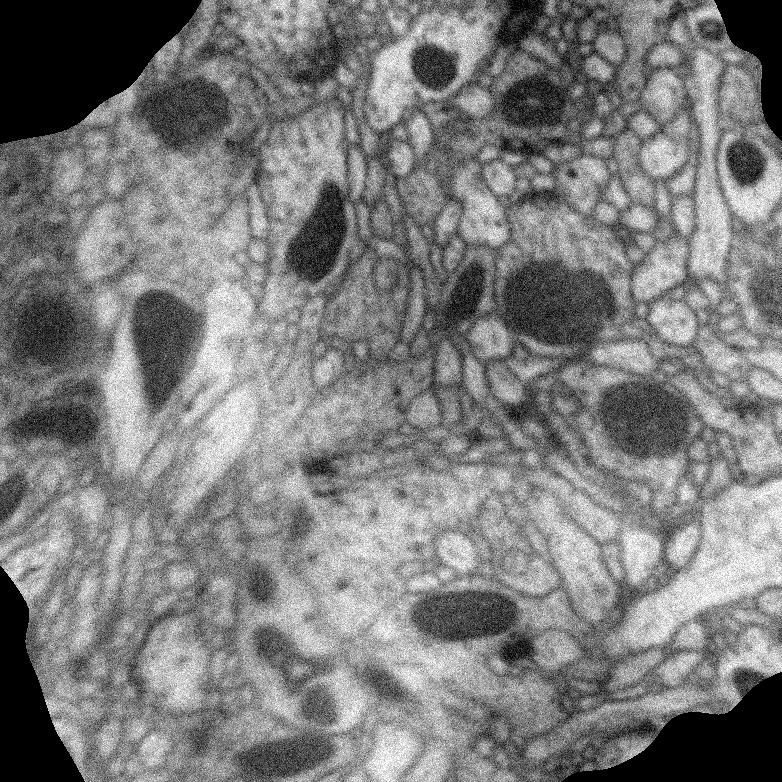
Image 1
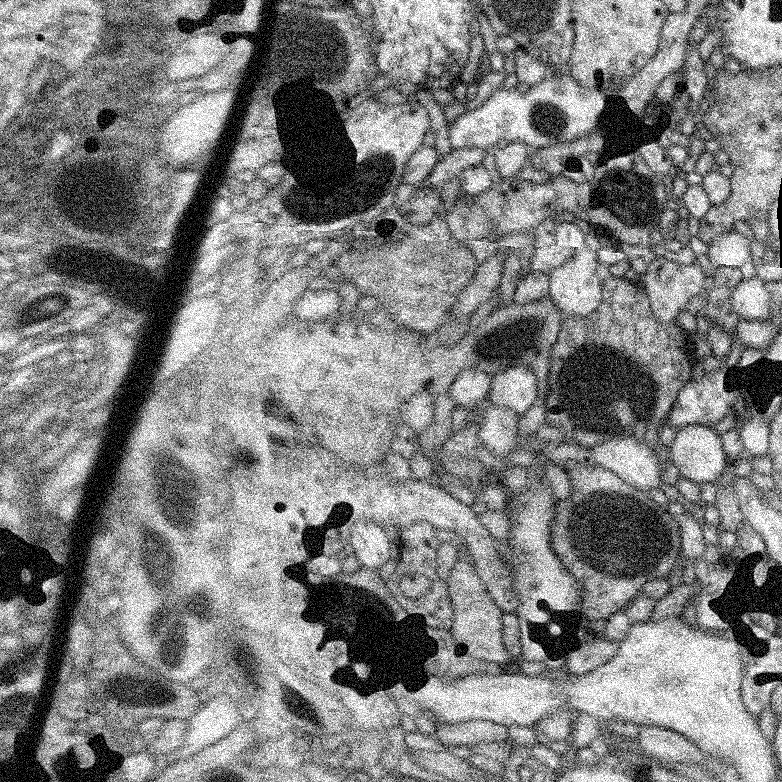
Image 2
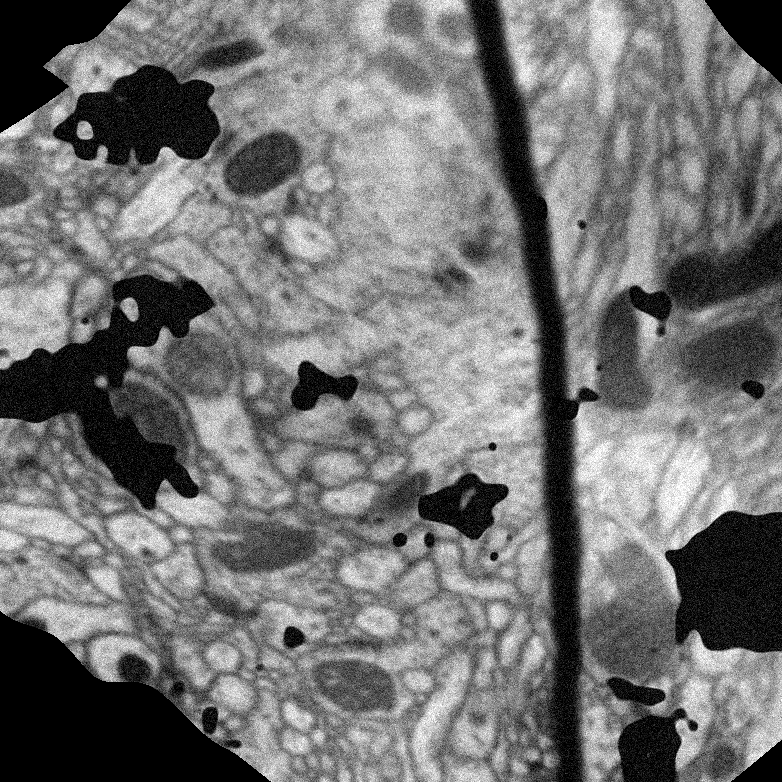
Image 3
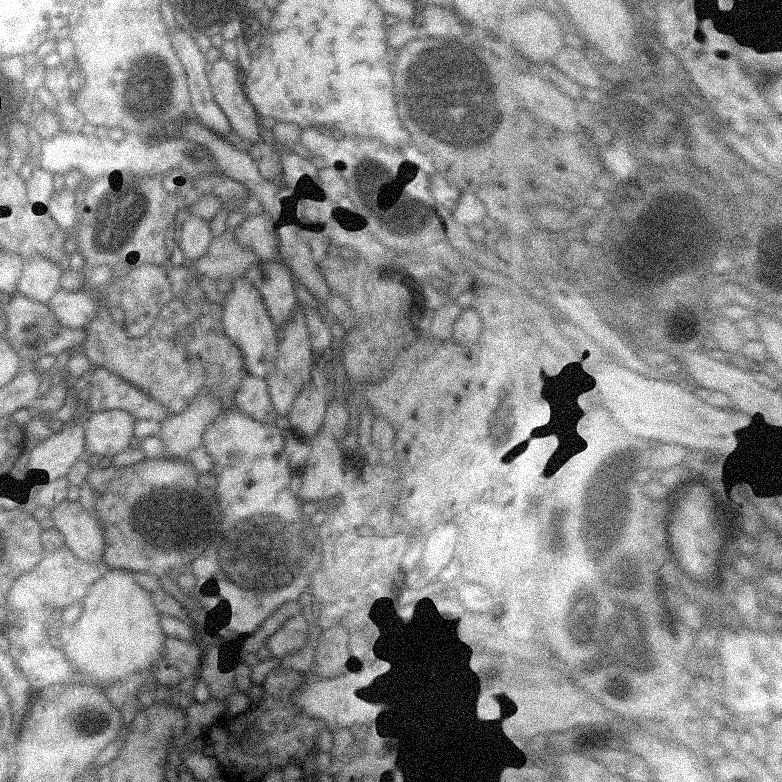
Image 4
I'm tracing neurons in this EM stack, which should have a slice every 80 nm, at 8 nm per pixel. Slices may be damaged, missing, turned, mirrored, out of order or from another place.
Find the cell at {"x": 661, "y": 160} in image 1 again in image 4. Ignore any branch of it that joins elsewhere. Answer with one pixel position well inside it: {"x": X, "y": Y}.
{"x": 75, "y": 310}

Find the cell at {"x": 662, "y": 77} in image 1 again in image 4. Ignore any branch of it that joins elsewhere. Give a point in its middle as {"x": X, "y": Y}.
{"x": 38, "y": 279}

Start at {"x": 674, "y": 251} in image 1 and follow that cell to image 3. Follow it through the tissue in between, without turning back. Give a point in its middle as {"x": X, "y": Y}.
{"x": 178, "y": 576}

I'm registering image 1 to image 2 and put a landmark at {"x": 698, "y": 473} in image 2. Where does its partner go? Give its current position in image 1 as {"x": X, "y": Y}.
{"x": 680, "y": 340}

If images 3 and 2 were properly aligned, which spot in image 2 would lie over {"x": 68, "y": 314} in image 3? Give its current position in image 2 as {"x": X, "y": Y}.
{"x": 621, "y": 655}

